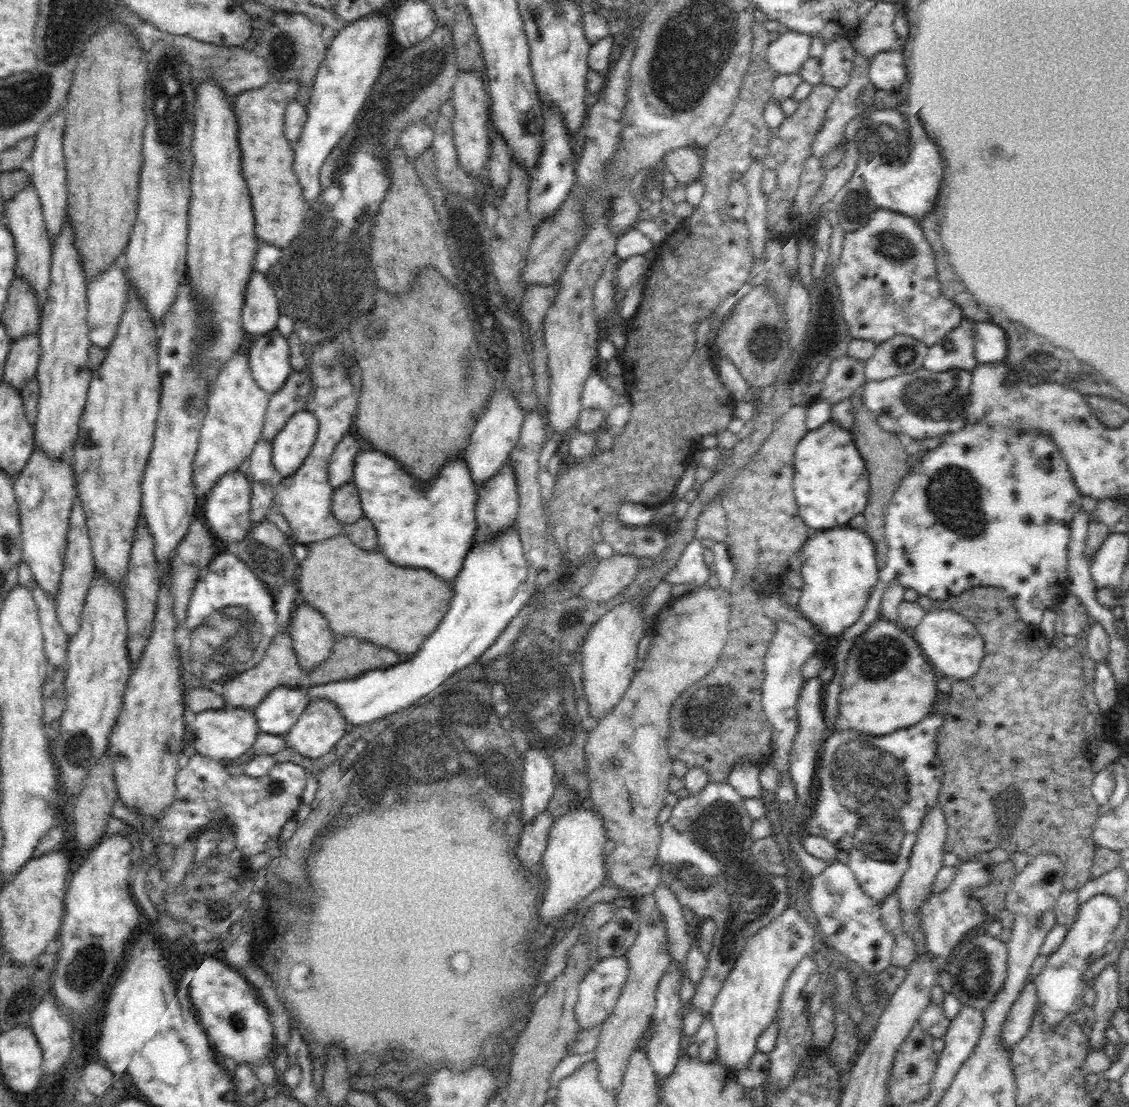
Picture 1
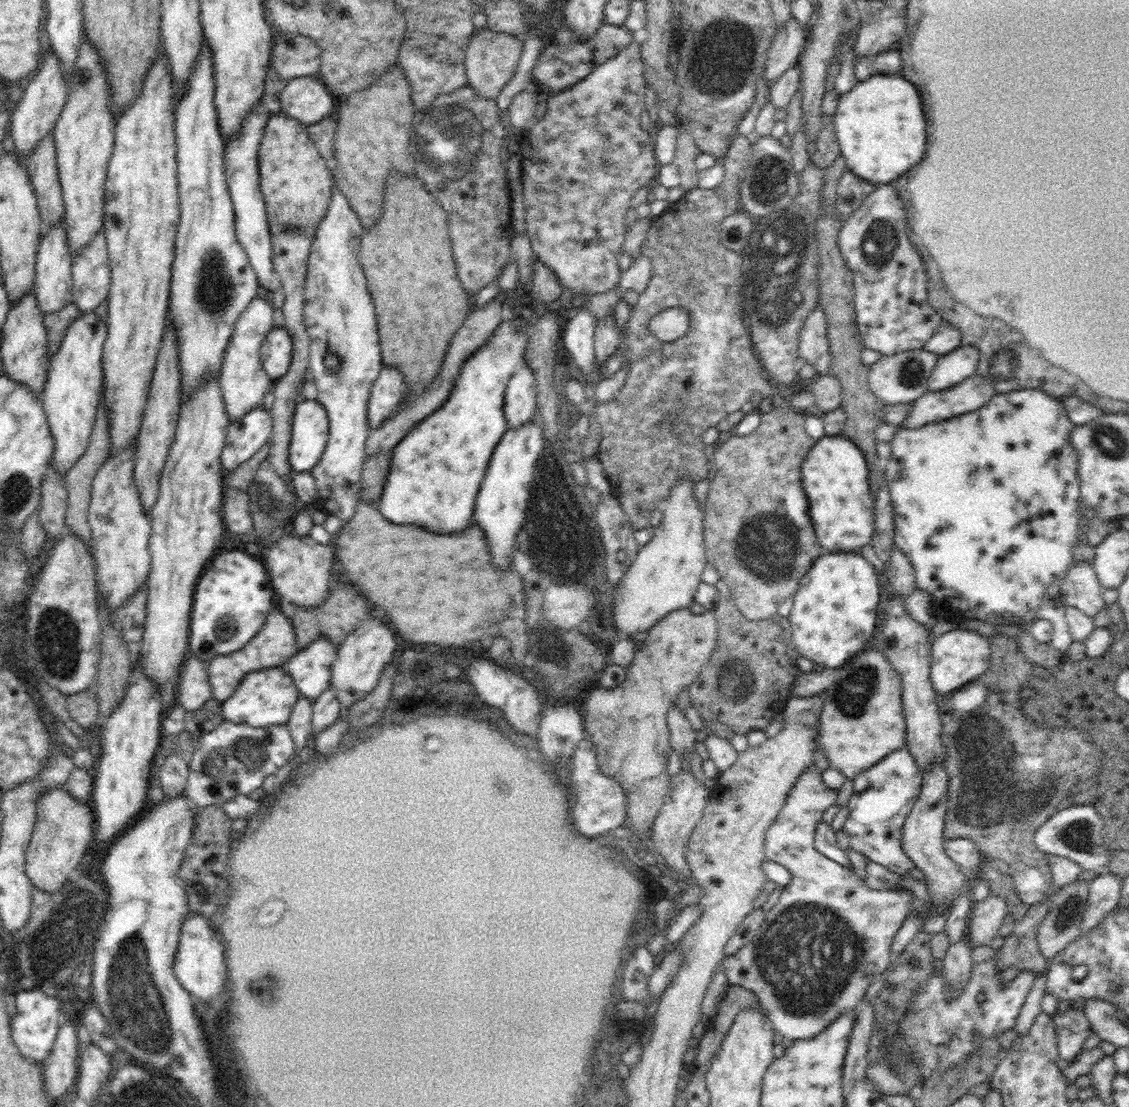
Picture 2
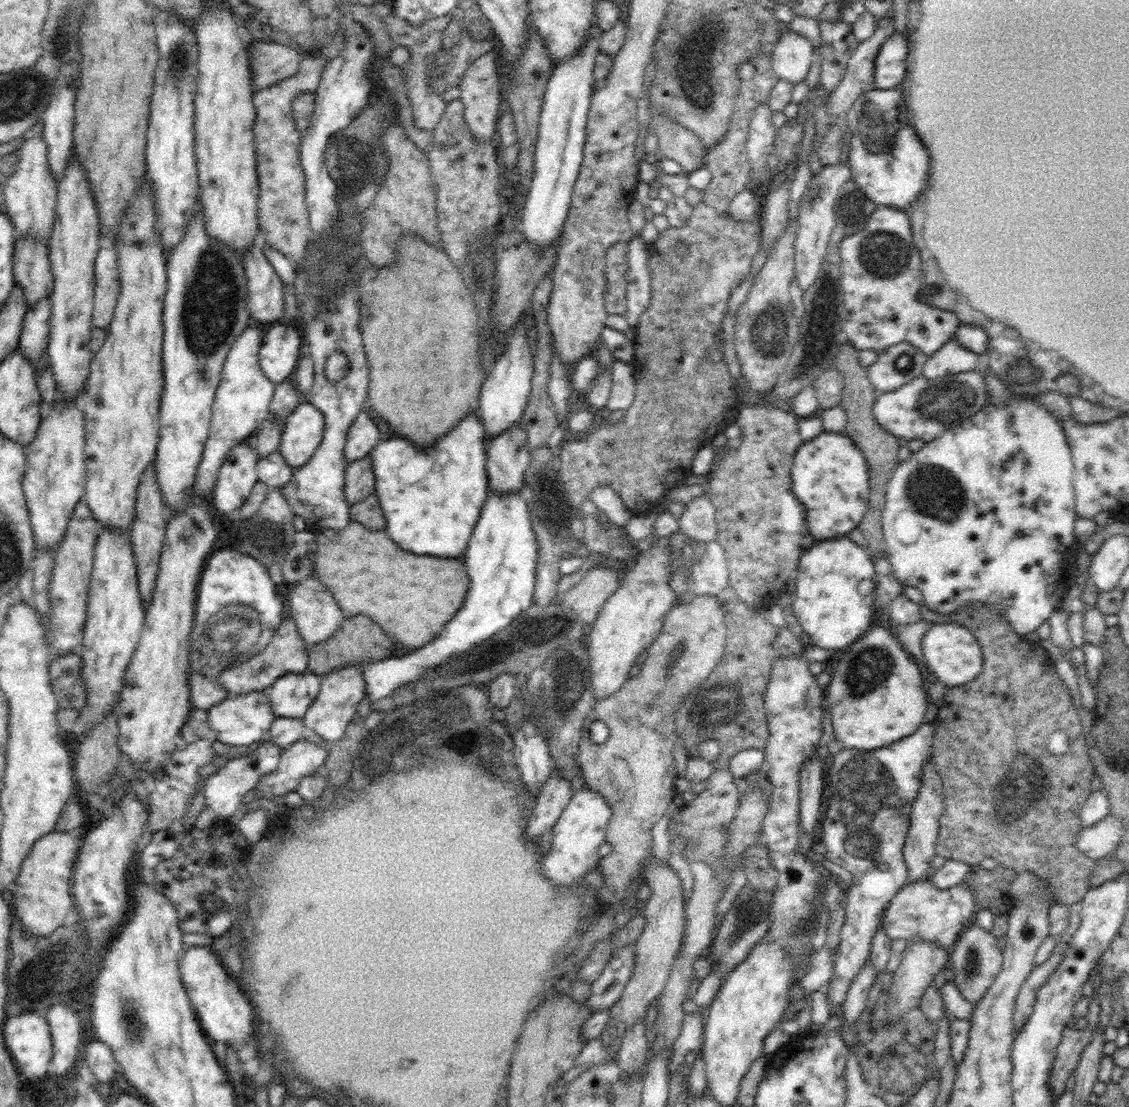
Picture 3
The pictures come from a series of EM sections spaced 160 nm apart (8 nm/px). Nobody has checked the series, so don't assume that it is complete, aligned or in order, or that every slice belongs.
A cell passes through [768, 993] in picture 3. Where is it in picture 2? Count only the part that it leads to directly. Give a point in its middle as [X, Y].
[735, 1077]

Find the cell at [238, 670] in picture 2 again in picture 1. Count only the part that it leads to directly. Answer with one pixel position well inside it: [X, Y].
[281, 668]

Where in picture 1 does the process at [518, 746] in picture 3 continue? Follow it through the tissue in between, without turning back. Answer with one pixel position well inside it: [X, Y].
[538, 786]

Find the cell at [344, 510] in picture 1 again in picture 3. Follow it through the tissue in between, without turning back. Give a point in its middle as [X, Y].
[360, 478]

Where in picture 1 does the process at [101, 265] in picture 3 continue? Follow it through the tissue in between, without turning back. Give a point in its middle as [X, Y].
[107, 296]

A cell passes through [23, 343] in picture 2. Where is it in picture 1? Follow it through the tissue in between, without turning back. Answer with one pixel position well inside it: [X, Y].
[3, 435]

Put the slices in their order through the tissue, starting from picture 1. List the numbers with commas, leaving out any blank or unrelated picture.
1, 3, 2

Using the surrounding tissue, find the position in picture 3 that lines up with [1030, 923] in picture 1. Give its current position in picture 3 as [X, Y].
[1025, 929]

